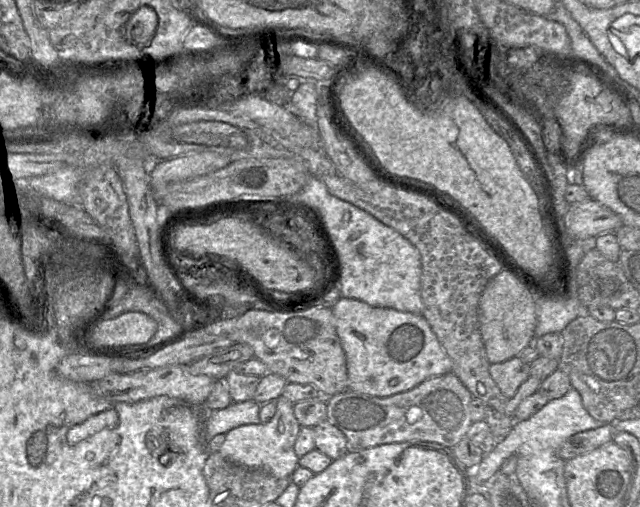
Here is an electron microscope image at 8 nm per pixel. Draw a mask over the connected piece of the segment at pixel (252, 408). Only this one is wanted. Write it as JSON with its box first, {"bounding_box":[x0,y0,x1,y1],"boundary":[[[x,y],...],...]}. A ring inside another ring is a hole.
{"bounding_box":[206,400,260,442],"boundary":[[[253,400],[232,402],[224,409],[209,411],[206,419],[207,442],[218,434],[226,434],[230,430],[246,424],[260,424],[259,404]]]}

